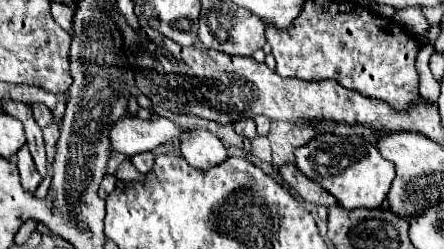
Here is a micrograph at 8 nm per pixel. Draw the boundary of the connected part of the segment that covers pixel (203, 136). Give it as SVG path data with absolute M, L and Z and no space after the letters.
M193 128L191 136L183 138L181 152L187 164L201 172L215 168L227 160L227 150L223 142L215 134L201 128Z

